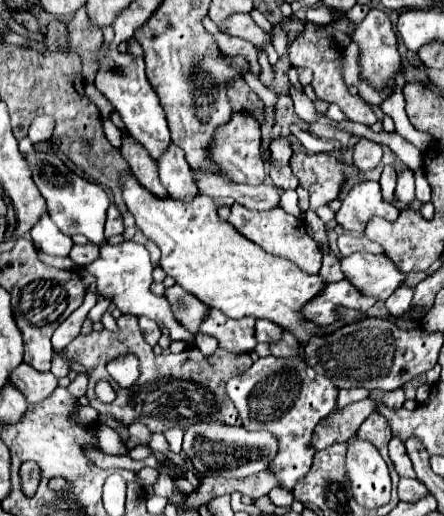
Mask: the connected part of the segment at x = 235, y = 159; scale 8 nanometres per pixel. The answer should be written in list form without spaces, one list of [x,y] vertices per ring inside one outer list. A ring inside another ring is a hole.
[[[235,113],[231,121],[217,131],[213,147],[211,147],[211,157],[215,159],[219,169],[235,183],[259,185],[265,179],[265,171],[263,171],[265,165],[263,165],[259,147],[261,147],[261,129],[259,129],[257,119],[249,113]]]

